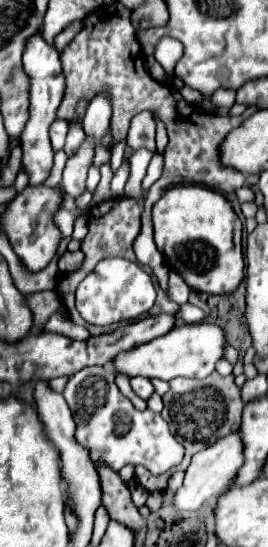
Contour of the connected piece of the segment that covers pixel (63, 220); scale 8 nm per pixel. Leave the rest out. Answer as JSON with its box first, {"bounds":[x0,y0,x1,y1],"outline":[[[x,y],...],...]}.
{"bounds":[56,206,86,236],"outline":[[[76,206],[74,210],[60,210],[60,212],[56,214],[56,224],[58,224],[58,228],[60,228],[60,232],[62,232],[64,236],[70,236],[70,234],[72,234],[74,222],[76,222],[78,216],[86,216],[84,210],[78,208],[78,206]]]}

